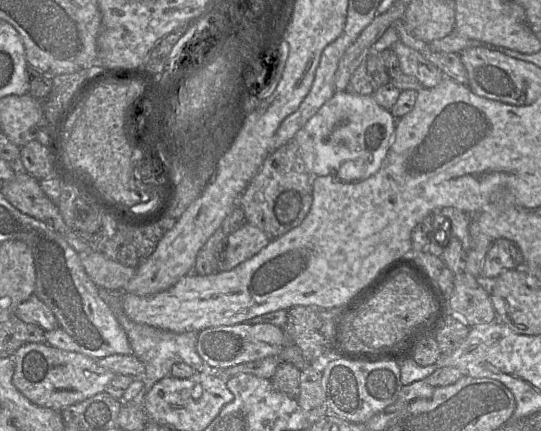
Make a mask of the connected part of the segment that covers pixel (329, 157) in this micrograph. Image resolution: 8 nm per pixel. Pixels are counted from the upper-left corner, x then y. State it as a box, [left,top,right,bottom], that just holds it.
[297,91,396,182]

